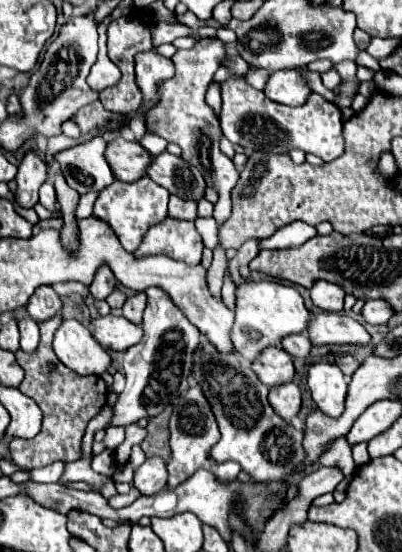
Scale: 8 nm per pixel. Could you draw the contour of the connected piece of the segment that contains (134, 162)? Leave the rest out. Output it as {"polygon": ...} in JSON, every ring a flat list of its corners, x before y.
{"polygon":[[115,137,107,143,105,157,115,173,115,179,125,183,135,183,147,173,149,161,153,161,151,153,135,141,127,141,123,137]]}

